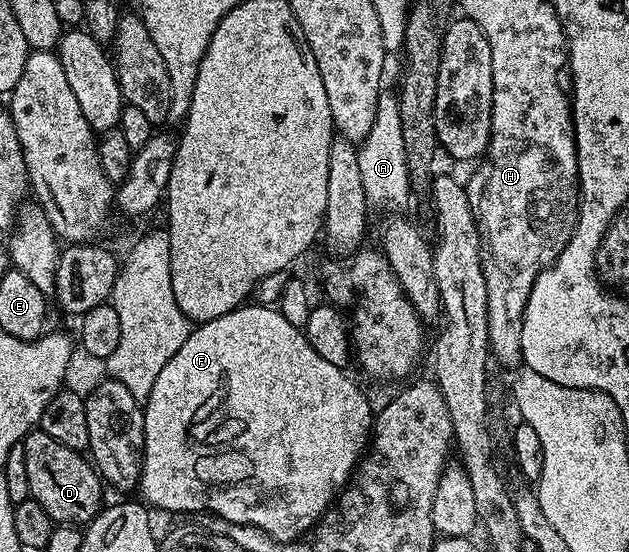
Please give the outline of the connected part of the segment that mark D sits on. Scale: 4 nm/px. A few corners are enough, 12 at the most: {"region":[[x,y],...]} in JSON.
{"region":[[40,429],[24,449],[30,496],[82,527],[104,483],[81,452]]}

